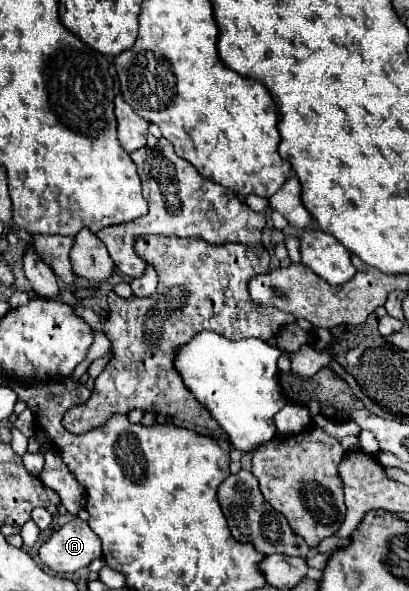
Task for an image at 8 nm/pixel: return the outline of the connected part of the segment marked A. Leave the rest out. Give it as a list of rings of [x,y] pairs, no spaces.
[[[74,519],[40,547],[42,563],[54,573],[72,573],[80,567],[88,567],[90,561],[102,557],[98,535],[86,521]]]

